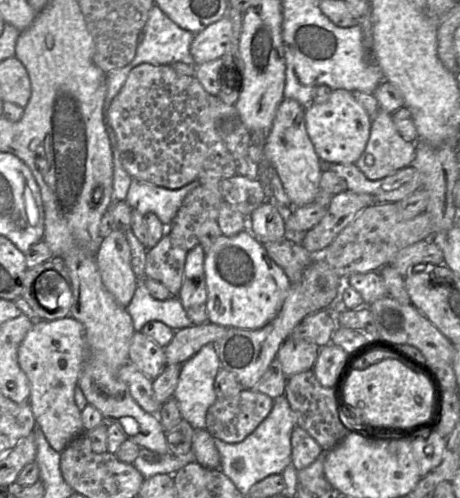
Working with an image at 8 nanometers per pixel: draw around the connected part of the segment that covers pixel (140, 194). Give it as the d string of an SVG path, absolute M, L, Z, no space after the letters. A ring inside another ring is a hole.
M132 179L125 201L143 216L150 212L154 213L168 227L185 197L199 185L199 182L195 180L179 189L167 189L149 182Z

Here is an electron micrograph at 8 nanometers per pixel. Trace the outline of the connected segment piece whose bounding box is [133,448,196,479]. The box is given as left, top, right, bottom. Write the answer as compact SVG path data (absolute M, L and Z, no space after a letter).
M141 448L139 456L133 462L135 468L146 478L157 474L175 474L185 465L195 462L193 450L184 455L173 453L160 454L152 450Z

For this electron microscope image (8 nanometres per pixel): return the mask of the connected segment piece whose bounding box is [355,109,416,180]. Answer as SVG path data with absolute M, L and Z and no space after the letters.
M379 109L371 121L366 148L355 164L368 179L380 180L410 166L415 153L415 142L406 141L397 131L392 114Z

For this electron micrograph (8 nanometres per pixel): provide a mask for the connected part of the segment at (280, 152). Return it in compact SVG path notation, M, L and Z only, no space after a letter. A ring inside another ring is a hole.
M284 98L279 104L271 130L261 145L250 144L248 155L255 163L266 161L277 171L284 189L293 206L300 207L314 202L320 190L322 161L315 152L307 134L305 125L305 109L293 99Z

